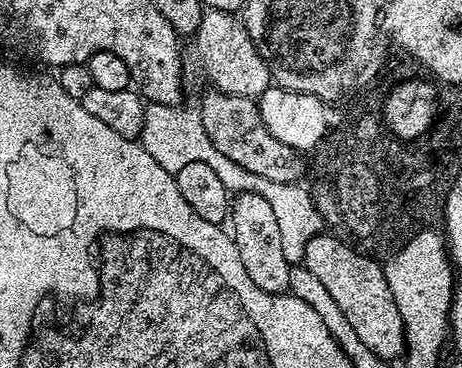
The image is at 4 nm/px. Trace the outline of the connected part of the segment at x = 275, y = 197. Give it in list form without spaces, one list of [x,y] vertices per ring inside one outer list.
[[[146,104],[143,115],[143,131],[139,143],[163,167],[171,174],[177,174],[179,167],[187,167],[187,163],[207,163],[207,167],[215,170],[215,175],[223,179],[223,187],[237,193],[258,193],[263,195],[271,203],[271,211],[275,211],[275,220],[279,223],[279,236],[283,239],[283,255],[291,263],[304,262],[307,243],[315,239],[322,232],[323,222],[321,212],[315,207],[313,194],[308,188],[304,189],[301,183],[275,183],[271,179],[265,179],[263,175],[252,174],[239,163],[227,159],[219,147],[211,141],[203,123],[200,112],[196,108],[185,109],[184,104],[179,105],[154,105]]]

